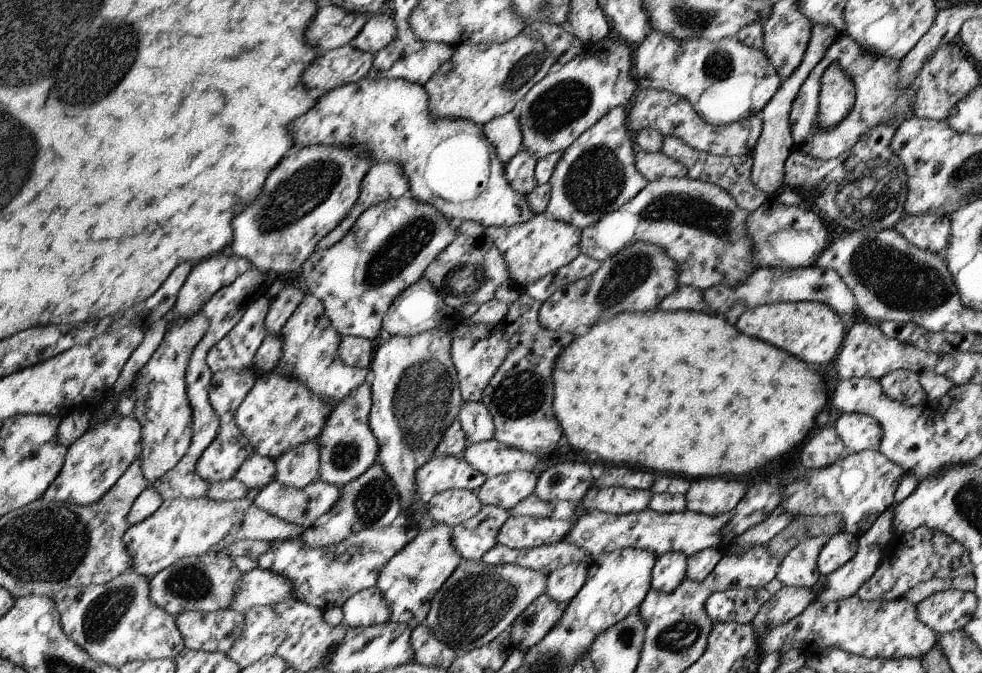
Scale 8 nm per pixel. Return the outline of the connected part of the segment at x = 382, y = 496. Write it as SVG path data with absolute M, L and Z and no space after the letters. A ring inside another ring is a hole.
M380 454L376 456L374 464L362 476L350 480L348 484L340 487L340 490L342 494L340 494L340 500L334 504L334 508L320 516L315 524L303 532L306 544L310 544L312 548L328 548L332 544L336 546L352 532L360 532L364 528L386 528L390 524L399 522L404 512L400 494L380 463Z

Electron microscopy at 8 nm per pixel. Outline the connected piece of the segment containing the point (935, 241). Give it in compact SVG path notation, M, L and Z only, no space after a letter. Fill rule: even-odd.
M942 213L905 215L894 228L913 246L938 254L948 246L952 234L949 216Z

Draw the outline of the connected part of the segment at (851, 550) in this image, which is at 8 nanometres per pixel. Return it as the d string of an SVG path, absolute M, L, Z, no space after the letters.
M841 532L828 537L817 559L820 575L827 576L852 560L856 555L858 544L858 538L850 533Z

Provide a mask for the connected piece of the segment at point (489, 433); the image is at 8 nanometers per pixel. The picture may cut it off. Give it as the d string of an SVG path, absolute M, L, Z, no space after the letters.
M464 401L455 420L460 422L467 445L494 439L495 422L492 420L490 410L481 401Z

